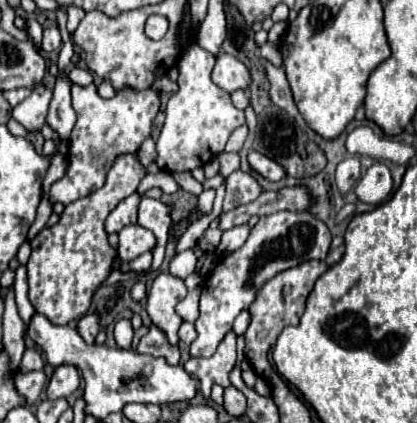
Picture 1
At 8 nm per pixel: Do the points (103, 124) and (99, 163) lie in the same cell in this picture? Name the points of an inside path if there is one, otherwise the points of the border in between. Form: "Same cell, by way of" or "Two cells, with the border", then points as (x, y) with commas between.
Same cell, by way of (98, 144)

